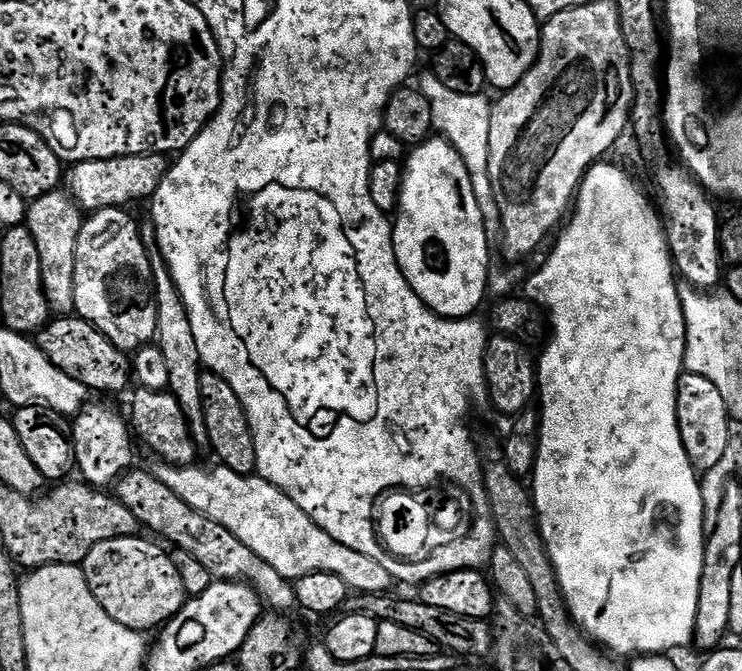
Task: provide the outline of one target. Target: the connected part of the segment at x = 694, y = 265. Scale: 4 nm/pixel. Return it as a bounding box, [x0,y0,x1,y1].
[656,164,725,290]

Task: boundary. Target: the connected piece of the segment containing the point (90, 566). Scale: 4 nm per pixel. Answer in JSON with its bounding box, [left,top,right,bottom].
[82,534,186,634]

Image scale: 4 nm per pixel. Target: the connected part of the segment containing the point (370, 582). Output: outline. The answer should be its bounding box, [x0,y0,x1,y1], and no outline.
[154,463,394,594]

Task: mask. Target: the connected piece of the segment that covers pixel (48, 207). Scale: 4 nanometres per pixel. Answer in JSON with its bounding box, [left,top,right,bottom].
[26,191,81,314]

